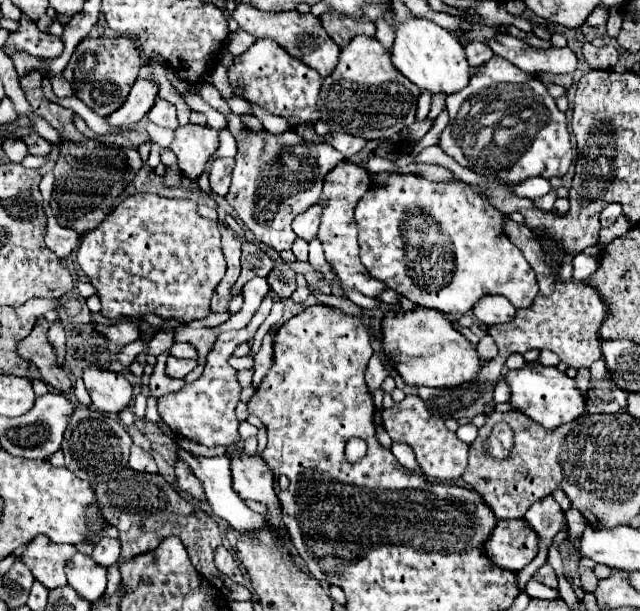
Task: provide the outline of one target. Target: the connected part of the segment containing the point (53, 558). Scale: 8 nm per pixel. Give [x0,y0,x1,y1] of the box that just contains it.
[21,534,75,588]

